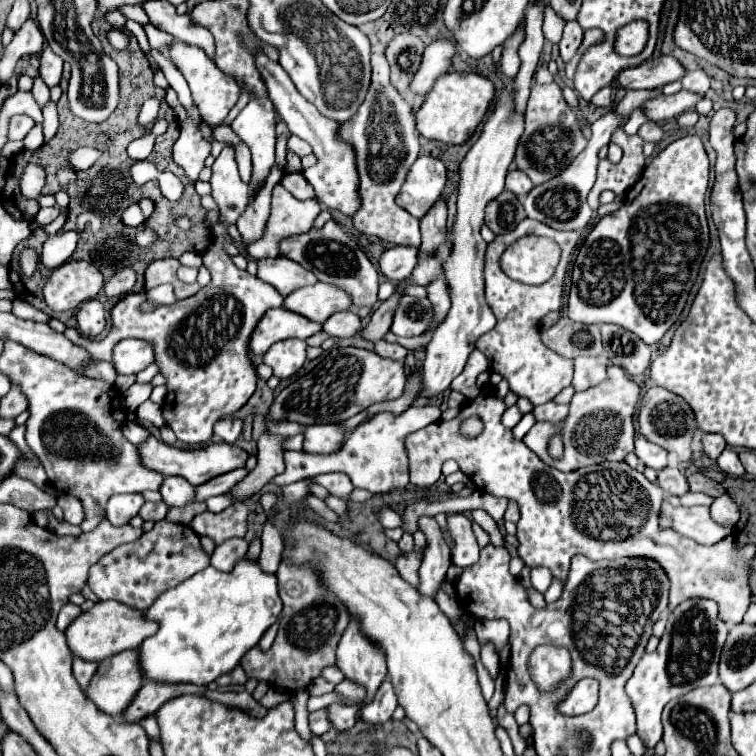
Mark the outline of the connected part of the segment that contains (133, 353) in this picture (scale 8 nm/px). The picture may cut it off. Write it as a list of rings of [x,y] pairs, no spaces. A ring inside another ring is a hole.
[[[123,339],[119,345],[115,345],[113,363],[115,363],[115,369],[123,375],[139,373],[145,367],[149,367],[153,361],[155,361],[155,353],[149,341]]]

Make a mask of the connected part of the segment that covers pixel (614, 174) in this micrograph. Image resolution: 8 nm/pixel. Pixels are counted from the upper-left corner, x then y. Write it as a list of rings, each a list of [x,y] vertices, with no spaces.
[[[619,127],[613,133],[611,142],[623,149],[623,159],[617,164],[602,163],[602,159],[599,161],[597,179],[589,193],[589,205],[593,207],[593,211],[599,209],[601,191],[611,189],[615,195],[625,195],[627,189],[637,183],[645,165],[643,151],[639,151],[639,137],[630,137]]]

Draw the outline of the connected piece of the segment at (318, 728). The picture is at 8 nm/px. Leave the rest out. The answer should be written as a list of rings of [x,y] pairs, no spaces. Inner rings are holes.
[[[319,709],[319,711],[311,713],[309,715],[309,727],[311,727],[311,731],[315,735],[323,735],[325,731],[329,731],[331,729],[331,723],[327,719],[327,709]]]

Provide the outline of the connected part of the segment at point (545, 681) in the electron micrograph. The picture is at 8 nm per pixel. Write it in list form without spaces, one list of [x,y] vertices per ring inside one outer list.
[[[539,645],[529,657],[529,675],[543,693],[559,687],[571,677],[571,655],[563,647]]]

